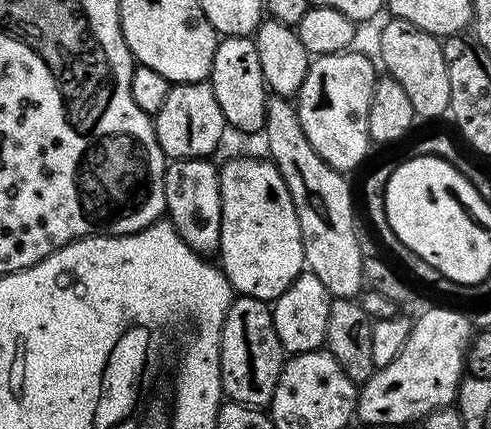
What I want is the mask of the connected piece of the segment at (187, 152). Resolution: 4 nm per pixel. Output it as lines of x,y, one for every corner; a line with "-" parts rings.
208,82
172,84
166,94
166,103
154,117
154,127
158,146
168,160
211,157
226,133
222,106
218,106
218,98
214,98
214,90

